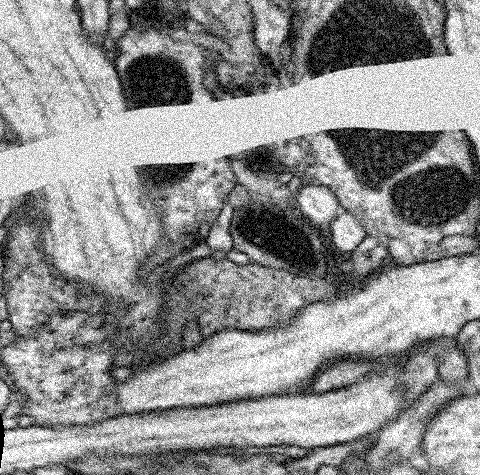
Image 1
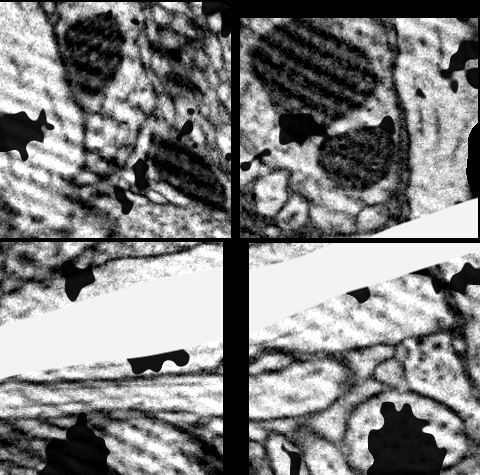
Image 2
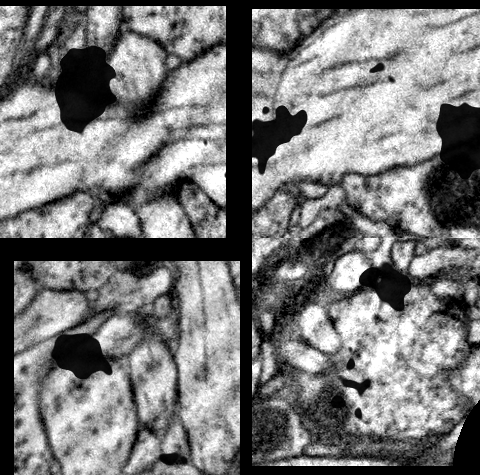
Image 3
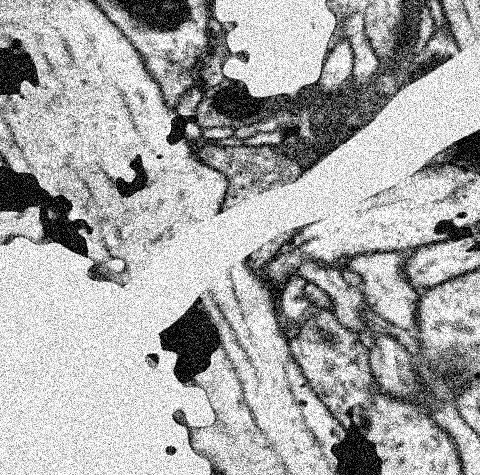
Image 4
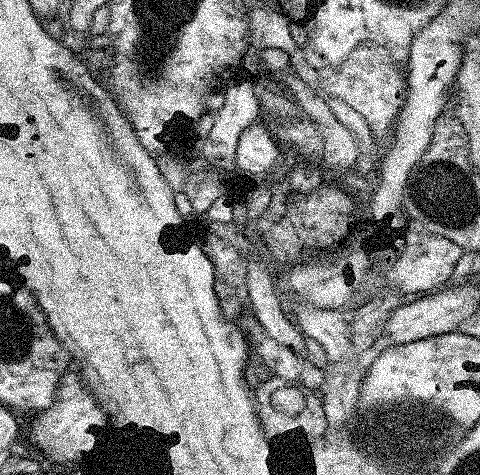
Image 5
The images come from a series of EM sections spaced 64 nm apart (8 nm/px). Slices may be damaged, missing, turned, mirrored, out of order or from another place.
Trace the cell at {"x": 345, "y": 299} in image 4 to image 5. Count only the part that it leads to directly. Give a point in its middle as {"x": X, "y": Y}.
{"x": 267, "y": 305}

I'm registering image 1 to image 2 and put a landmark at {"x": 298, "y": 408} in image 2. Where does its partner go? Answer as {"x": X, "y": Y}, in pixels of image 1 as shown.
{"x": 369, "y": 426}

